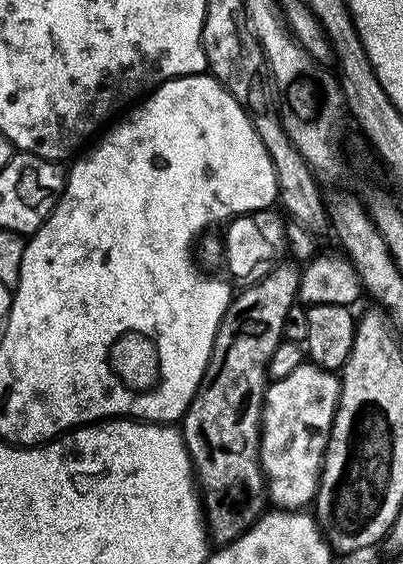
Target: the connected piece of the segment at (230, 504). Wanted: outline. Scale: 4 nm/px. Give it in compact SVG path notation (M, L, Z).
M279 264L274 267L272 272L268 272L268 276L264 276L259 282L250 282L247 290L242 290L233 295L230 300L230 307L224 312L222 323L218 325L218 331L214 337L214 347L210 353L210 362L206 365L206 371L202 377L202 382L198 385L198 390L194 394L194 398L188 404L186 414L180 419L180 433L186 450L190 453L190 460L196 475L197 485L200 487L200 501L204 507L204 517L208 523L208 534L215 543L225 544L236 540L243 534L245 530L250 529L254 522L262 517L268 506L268 495L266 492L266 476L262 472L262 464L258 461L258 445L262 439L262 402L266 399L266 388L268 385L268 375L266 369L272 360L272 352L276 352L278 343L283 341L282 329L284 328L284 316L288 316L288 308L296 305L298 298L298 279L300 277L297 269L286 266L287 264Z

